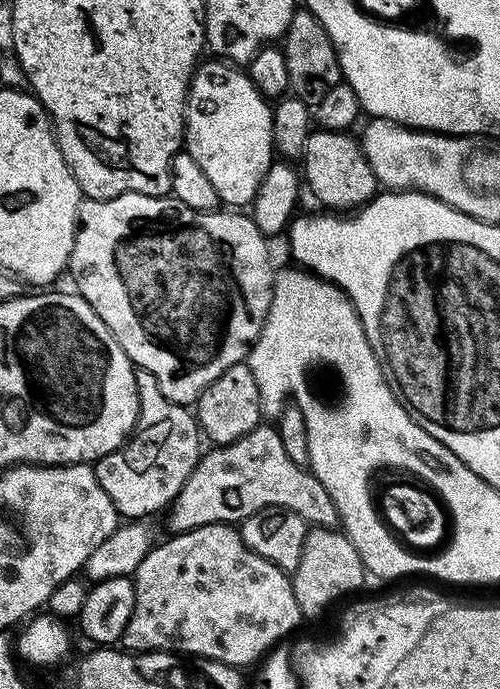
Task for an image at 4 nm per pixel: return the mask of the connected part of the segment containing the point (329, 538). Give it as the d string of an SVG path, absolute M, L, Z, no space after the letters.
M309 527L302 546L302 558L290 576L301 617L322 615L324 608L330 607L339 596L358 591L364 584L364 576L364 563L348 535L335 527Z

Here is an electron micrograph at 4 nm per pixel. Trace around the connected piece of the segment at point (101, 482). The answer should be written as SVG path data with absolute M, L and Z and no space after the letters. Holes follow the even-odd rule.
M141 371L137 375L136 387L140 390L138 424L139 426L148 427L148 438L152 438L154 430L176 430L176 434L180 432L180 442L168 440L168 446L164 446L164 442L156 442L156 444L162 444L162 456L158 456L158 486L156 486L156 492L128 492L126 488L120 488L114 482L114 474L120 474L122 470L108 470L110 468L108 466L110 460L104 456L101 460L95 461L94 471L98 478L98 486L102 486L102 490L106 490L106 494L110 498L112 505L115 506L117 513L121 517L128 516L124 518L132 522L143 521L145 518L148 518L144 516L152 516L155 512L162 511L161 513L163 513L171 505L172 501L176 499L176 495L180 493L182 486L190 478L190 474L195 470L196 463L199 462L202 455L202 447L200 448L202 433L195 415L185 405L175 404L172 400L168 400L166 394L162 394L156 379L146 371ZM170 444L176 450L172 450ZM164 454L168 454L168 458Z

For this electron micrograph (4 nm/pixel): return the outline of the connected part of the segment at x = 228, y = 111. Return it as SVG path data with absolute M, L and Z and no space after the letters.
M216 72L212 80L216 84L210 85L205 90L201 100L192 98L186 105L186 151L196 159L198 166L202 166L206 178L210 178L210 183L214 185L214 190L218 190L220 199L225 205L248 206L258 194L258 186L268 173L268 167L274 163L272 138L274 112L269 101L247 75L232 76L229 80L224 80L223 74Z

